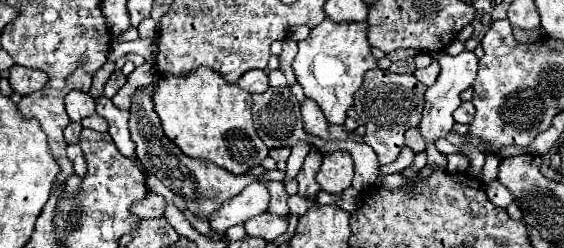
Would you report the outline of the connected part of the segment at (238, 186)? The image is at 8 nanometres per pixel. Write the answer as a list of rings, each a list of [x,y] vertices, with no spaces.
[[[134,92],[132,94],[132,106],[130,106],[130,134],[132,134],[132,140],[136,144],[136,154],[138,158],[142,160],[144,168],[152,174],[156,174],[166,188],[170,188],[174,194],[182,196],[186,200],[186,206],[188,210],[200,218],[200,220],[210,220],[210,216],[230,198],[234,198],[236,194],[240,194],[244,190],[244,186],[248,186],[250,182],[254,180],[268,181],[276,180],[283,182],[285,174],[278,169],[265,171],[265,173],[258,178],[251,175],[235,175],[220,166],[212,166],[210,162],[200,162],[200,160],[194,160],[186,154],[182,154],[178,150],[178,146],[174,146],[166,134],[162,132],[162,126],[160,126],[160,120],[154,112],[154,106],[152,106],[152,98],[146,96],[146,94],[138,94]]]

